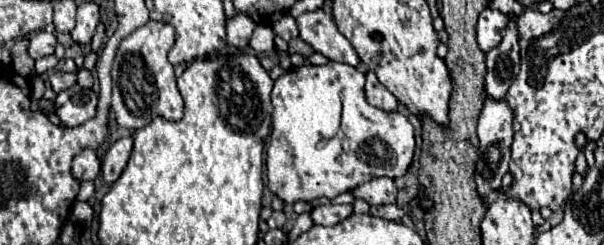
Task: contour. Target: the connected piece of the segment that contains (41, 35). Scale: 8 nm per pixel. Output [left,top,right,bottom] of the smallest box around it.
[29,31,57,59]

